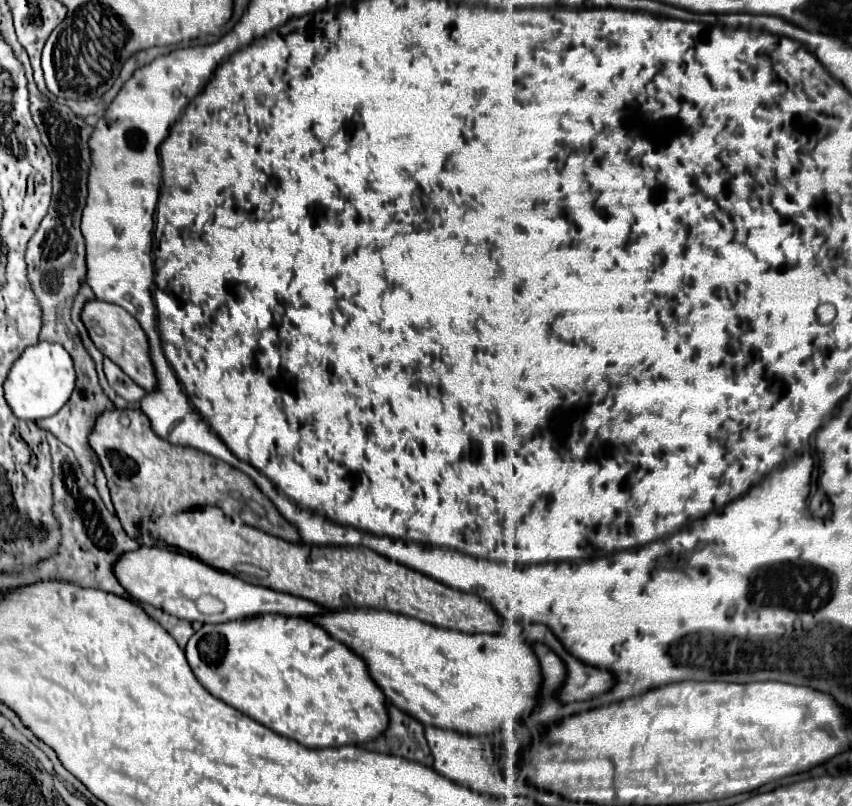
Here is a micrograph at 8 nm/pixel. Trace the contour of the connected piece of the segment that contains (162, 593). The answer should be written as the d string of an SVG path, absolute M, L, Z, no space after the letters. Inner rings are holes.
M140 547L132 553L124 555L124 561L116 565L116 577L120 577L120 583L128 587L128 593L136 597L142 603L150 603L174 617L188 619L188 621L202 621L202 623L224 623L232 619L244 619L252 615L262 615L262 613L280 613L280 615L296 615L296 617L316 617L322 613L328 613L326 607L308 601L304 597L296 597L290 593L280 593L262 585L252 585L246 583L230 573L212 569L204 565L202 561L190 559L180 553L168 553L164 549L156 547ZM202 595L216 597L224 603L224 611L206 615L198 609L196 601Z

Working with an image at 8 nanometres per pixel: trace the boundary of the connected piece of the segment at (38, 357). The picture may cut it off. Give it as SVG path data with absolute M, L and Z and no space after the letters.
M40 341L28 347L14 363L8 381L4 383L4 397L20 419L44 419L52 417L70 399L76 387L76 369L70 353L60 343Z

